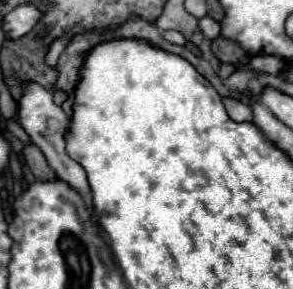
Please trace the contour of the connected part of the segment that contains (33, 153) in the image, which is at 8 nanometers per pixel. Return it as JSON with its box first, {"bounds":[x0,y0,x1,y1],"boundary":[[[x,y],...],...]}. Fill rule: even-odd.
{"bounds":[24,144,56,180],"boundary":[[[32,144],[32,146],[24,146],[24,156],[26,156],[26,164],[30,168],[30,172],[34,174],[36,180],[54,180],[56,174],[54,170],[48,166],[44,154]]]}

